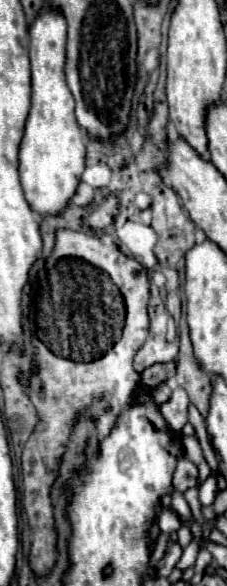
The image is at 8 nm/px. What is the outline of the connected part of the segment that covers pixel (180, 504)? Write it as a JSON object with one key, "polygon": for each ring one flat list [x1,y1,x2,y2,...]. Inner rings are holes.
{"polygon":[[171,492,171,507,180,515,182,519,194,520,190,507,185,500,183,493]]}

